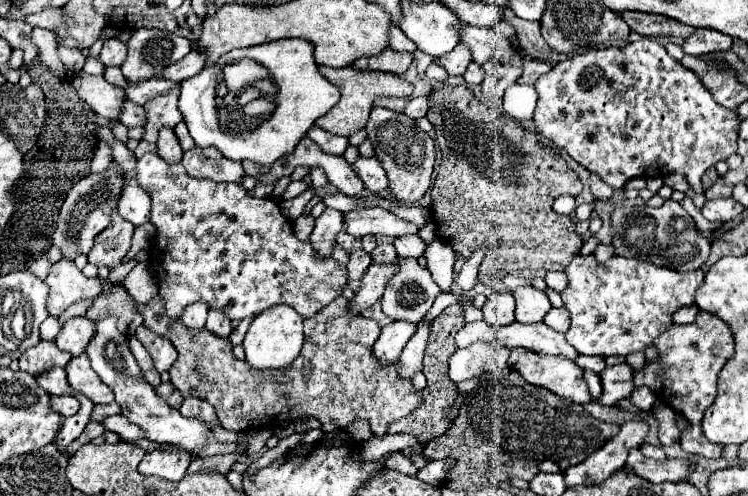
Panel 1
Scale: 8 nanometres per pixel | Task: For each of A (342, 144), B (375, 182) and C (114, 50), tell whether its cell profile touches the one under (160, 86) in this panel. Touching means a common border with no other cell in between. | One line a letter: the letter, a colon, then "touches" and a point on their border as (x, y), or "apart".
A: apart
B: apart
C: apart

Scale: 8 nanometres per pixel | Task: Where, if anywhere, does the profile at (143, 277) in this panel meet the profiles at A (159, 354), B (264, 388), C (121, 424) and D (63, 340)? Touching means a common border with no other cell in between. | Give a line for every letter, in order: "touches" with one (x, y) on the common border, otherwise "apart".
A: apart
B: touches (148, 302)
C: apart
D: apart

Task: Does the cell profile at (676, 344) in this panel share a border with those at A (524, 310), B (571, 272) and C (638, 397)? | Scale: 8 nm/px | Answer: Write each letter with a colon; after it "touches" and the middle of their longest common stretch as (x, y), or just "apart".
A: apart
B: touches (663, 333)
C: touches (649, 388)

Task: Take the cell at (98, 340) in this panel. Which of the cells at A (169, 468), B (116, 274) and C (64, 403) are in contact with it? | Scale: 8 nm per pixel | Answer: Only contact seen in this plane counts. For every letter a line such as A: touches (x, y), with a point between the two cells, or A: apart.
A: touches (179, 447)
B: apart
C: apart

